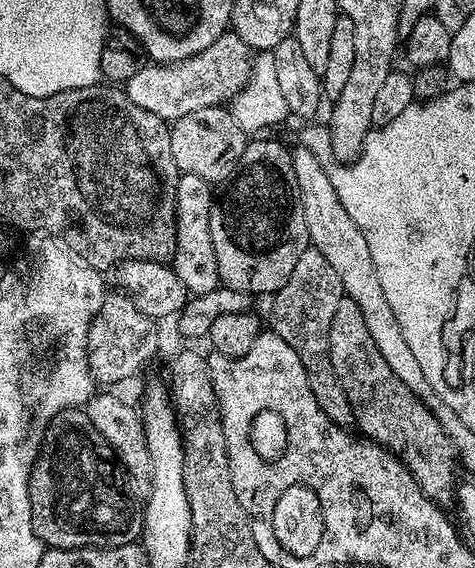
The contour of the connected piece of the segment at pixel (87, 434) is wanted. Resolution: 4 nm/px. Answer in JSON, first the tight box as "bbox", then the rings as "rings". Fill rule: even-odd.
{"bbox":[29,408,143,550],"rings":[[[68,408],[57,412],[43,434],[39,459],[31,469],[29,504],[33,516],[33,532],[52,550],[80,550],[86,546],[124,546],[135,542],[143,533],[143,520],[131,497],[129,479],[113,448],[93,428],[86,409]]]}

